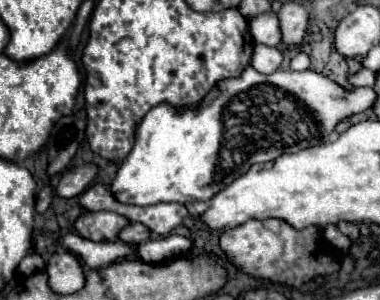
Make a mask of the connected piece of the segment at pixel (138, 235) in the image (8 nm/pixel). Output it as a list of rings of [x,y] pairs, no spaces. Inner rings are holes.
[[[130,223],[120,231],[118,239],[128,243],[128,245],[138,245],[138,243],[150,239],[150,231],[142,223]]]

